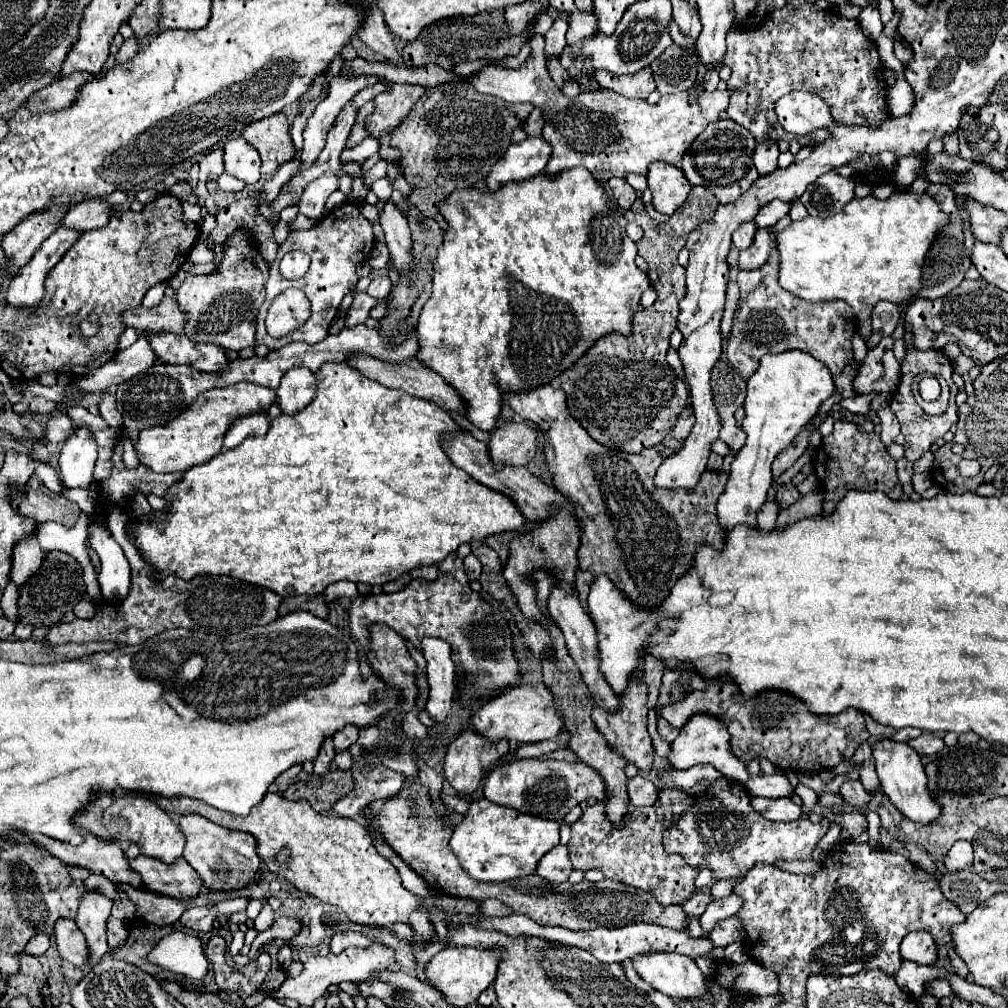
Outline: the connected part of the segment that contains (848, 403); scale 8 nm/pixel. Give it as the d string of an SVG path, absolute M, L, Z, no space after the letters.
M870 393L854 398L845 398L840 401L840 405L852 413L866 414L869 412L871 401L876 395L876 393Z

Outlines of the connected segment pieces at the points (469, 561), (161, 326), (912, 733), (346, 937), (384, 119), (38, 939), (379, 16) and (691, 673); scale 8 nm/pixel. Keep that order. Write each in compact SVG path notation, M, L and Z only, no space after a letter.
M469 554L465 558L465 572L467 572L467 576L471 580L479 580L479 576L481 576L481 562L479 562L479 558L475 554Z
M163 298L163 302L151 310L143 306L127 310L123 314L123 322L135 330L163 330L163 332L183 334L187 320L173 298Z
M901 728L901 730L897 730L897 732L891 736L891 740L895 740L895 742L909 742L911 738L917 738L919 734L923 734L923 732L917 730L917 728Z
M341 932L341 934L335 934L333 940L331 940L331 952L333 954L341 954L345 948L349 946L357 946L357 948L367 948L371 946L373 942L369 938L365 938L363 934L359 932Z
M389 84L385 92L375 96L375 110L365 118L365 130L369 132L369 136L379 140L383 134L393 132L423 94L425 88L421 86Z
M37 934L33 940L29 940L29 946L25 946L25 952L31 956L41 956L49 948L49 936L47 934Z
M375 6L375 8L369 8L369 16L365 16L365 24L361 26L361 32L357 32L357 38L361 42L365 42L371 50L387 56L389 60L397 60L397 48L395 48L395 42L393 42L393 36L391 32L387 30L385 26L385 20L383 20L383 12Z
M679 664L677 670L667 670L663 674L663 686L661 686L659 702L657 702L657 712L667 704L683 700L689 692L705 690L705 688L707 688L707 682L695 672L693 664Z

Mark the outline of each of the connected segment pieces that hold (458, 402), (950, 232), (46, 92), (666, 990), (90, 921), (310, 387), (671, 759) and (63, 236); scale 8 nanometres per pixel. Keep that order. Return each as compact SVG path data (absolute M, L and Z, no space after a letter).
M349 356L347 362L349 362L349 366L357 368L361 374L365 374L369 380L377 380L379 384L385 384L387 388L403 390L411 396L431 400L437 406L441 406L443 410L459 412L461 416L465 414L465 402L461 400L461 396L457 396L457 392L439 374L435 374L427 366L421 366L421 362L417 364L417 360L407 360L407 362L401 362L401 364L385 364L383 360L373 360L373 356Z
M929 184L927 188L927 194L933 196L941 208L941 212L947 214L949 218L949 224L935 236L929 252L927 252L927 258L923 262L923 274L921 274L921 288L915 292L913 298L927 298L927 300L935 300L935 298L941 298L945 296L947 292L951 292L953 288L957 288L965 276L965 272L969 270L971 266L971 258L965 250L965 236L963 236L963 222L961 222L961 216L959 216L959 210L955 206L955 194L951 188L943 186L943 184Z
M73 72L71 76L57 78L53 84L41 88L41 92L35 92L27 100L27 108L33 114L39 112L57 112L63 108L69 108L77 96L77 88L85 84L89 78L93 78L89 72Z
M659 952L637 956L633 964L645 982L675 1000L701 1000L709 994L703 972L687 956Z
M87 890L79 904L75 924L85 934L91 950L89 966L95 966L101 960L101 956L109 950L105 938L105 924L107 918L111 916L111 908L113 908L113 900L97 894L95 890Z
M291 368L283 378L277 392L279 406L285 414L295 414L315 398L317 380L309 368Z
M707 714L691 716L689 724L685 724L681 728L679 736L671 742L671 752L667 756L667 762L669 762L669 766L673 766L677 770L689 770L695 764L707 762L727 778L733 778L733 780L739 780L739 782L749 780L747 766L729 748L729 732L727 732L727 728L723 726L721 720L717 720L715 716L707 716Z
M57 228L33 254L33 258L11 280L7 300L11 306L37 306L45 294L45 278L63 254L79 240L83 232L73 228Z

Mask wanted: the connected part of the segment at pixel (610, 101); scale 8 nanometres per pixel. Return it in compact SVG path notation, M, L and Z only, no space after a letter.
M536 35L530 41L531 52L529 58L525 60L525 64L517 70L505 70L501 66L487 66L481 72L475 74L475 78L471 80L471 84L477 88L477 92L481 94L491 94L491 96L499 96L501 100L515 104L515 102L531 102L533 106L541 108L543 112L543 138L551 144L553 148L553 156L549 156L549 164L545 166L545 176L557 176L563 170L575 168L575 166L585 166L591 176L599 182L607 182L613 176L625 178L627 174L645 174L647 166L651 162L669 162L679 166L685 150L689 148L689 144L707 128L709 122L719 118L719 112L725 110L729 106L729 90L715 90L715 92L701 92L697 104L689 104L687 102L687 92L677 92L677 94L667 94L661 96L659 104L651 106L645 100L629 100L613 90L595 90L595 92L585 92L575 96L575 102L571 98L567 98L557 84L551 80L551 74L545 66L545 37L544 35Z

